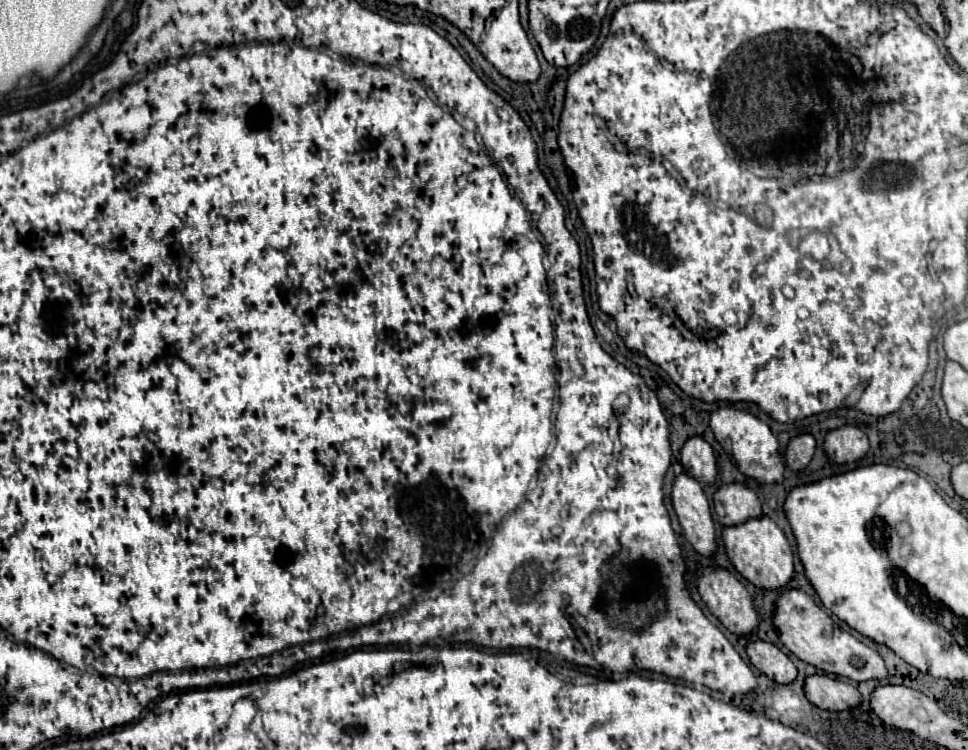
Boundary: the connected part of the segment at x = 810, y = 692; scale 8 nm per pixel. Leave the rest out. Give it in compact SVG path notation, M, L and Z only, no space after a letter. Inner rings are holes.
M825 674L807 676L803 692L811 704L823 710L833 710L833 712L855 708L861 702L861 694L857 692L855 686L843 680L829 678Z

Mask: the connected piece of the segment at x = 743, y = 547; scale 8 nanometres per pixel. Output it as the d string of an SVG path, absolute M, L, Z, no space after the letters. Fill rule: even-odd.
M759 516L751 518L751 522L743 522L743 526L725 526L721 534L725 542L725 552L737 572L753 582L759 588L781 588L793 578L793 552L783 534L783 530L769 518Z

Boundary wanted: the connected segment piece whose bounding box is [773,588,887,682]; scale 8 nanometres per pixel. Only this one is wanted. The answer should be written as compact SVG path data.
M791 588L775 600L773 626L785 648L789 648L799 660L813 664L815 668L823 670L825 674L853 678L857 682L879 680L879 678L887 676L883 658L873 648L869 648L863 642L859 642L857 638L853 638L853 634L837 628L835 622L829 618L829 614L823 612L813 602L813 598L801 590Z

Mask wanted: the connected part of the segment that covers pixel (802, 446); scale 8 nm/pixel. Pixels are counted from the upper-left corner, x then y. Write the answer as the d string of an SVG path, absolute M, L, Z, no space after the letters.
M799 434L789 440L785 450L785 462L791 470L801 470L809 464L815 452L815 438L811 434Z

